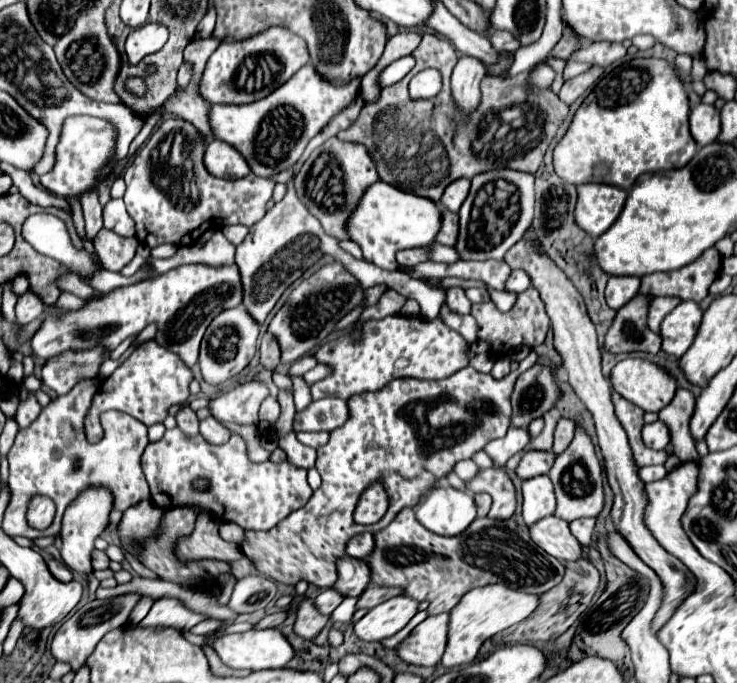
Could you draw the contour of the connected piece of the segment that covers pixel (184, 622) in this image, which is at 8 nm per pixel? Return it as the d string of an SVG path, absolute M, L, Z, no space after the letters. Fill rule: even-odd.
M159 598L153 604L153 610L143 618L143 622L139 624L129 624L127 628L147 628L147 626L171 626L177 630L189 630L195 624L207 620L209 616L205 614L197 614L191 612L189 608L185 608L183 602L173 600L173 598Z

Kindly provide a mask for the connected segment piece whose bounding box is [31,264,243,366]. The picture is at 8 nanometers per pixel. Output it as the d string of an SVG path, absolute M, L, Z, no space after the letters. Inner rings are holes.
M189 264L169 270L167 274L147 278L143 282L111 290L103 298L93 298L83 310L75 310L61 318L47 318L41 330L31 340L33 356L53 358L63 350L81 350L101 344L109 350L119 346L125 338L139 334L147 324L157 322L155 340L161 346L181 356L187 366L193 366L199 356L199 344L207 324L223 310L241 304L241 286L237 266L215 268L203 264Z

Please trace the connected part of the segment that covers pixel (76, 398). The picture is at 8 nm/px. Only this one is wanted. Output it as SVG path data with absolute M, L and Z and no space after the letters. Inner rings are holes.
M97 380L79 382L67 396L59 396L59 404L45 406L41 410L41 416L27 430L19 430L15 444L7 454L9 488L13 492L3 522L3 530L7 534L27 536L27 538L57 536L65 508L79 492L83 492L91 484L101 484L111 488L115 496L115 508L121 512L151 496L139 462L149 442L147 426L143 426L139 420L135 420L129 414L110 410L100 416L100 423L104 422L103 438L97 444L91 444L85 438L83 422L91 408L91 398L93 398L91 394L95 394L95 382ZM33 494L49 496L57 506L55 520L47 530L23 530L23 508L27 506L27 496Z

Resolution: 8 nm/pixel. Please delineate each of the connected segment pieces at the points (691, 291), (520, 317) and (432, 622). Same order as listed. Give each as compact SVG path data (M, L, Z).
M715 248L705 250L695 262L671 270L667 274L649 274L641 278L643 294L653 296L677 296L681 300L701 302L709 292L709 286L721 272L721 256Z
M531 286L527 288L523 294L517 296L515 306L509 312L499 312L497 306L487 300L487 302L479 302L473 304L471 316L479 322L479 340L487 340L491 342L491 354L499 356L499 354L507 354L509 350L513 350L519 344L529 344L529 346L537 346L545 340L545 334L549 330L549 316L545 314L545 306L539 298L539 292Z
M449 614L427 616L413 632L397 646L397 656L415 666L437 666L447 644Z

